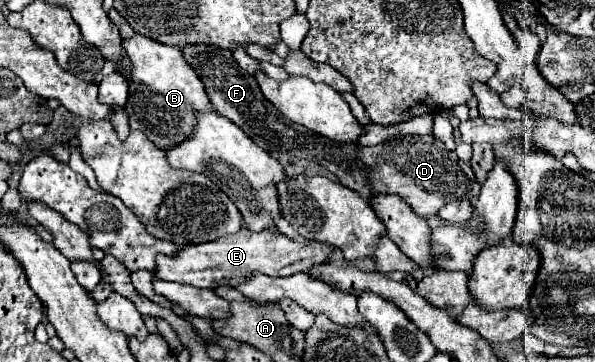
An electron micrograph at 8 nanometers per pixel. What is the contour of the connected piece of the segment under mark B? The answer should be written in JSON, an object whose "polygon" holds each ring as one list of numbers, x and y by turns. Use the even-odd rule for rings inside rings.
{"polygon":[[134,35,132,39,124,39,122,47,126,49,126,53,132,59,132,75,130,75,130,95,128,95,128,103,126,103,126,113,130,117,130,129,140,129,144,131,144,135,158,147,158,149,172,149,176,145,180,145,182,141,186,141,196,127,196,113,198,111,214,111,210,97,200,81,200,77,196,75,196,71,186,63,182,51,178,47,168,47,162,45,154,39,148,39,144,35]]}

